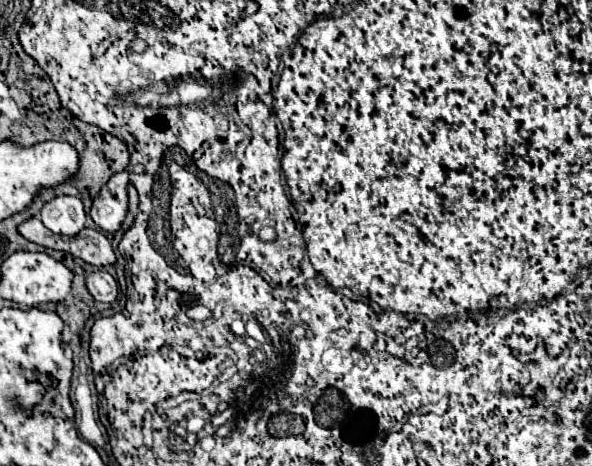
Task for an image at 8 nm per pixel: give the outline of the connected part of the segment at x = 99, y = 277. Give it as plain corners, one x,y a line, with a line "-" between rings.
97,270
97,272
87,274
85,284
97,302
113,302
117,298
117,282
105,270

